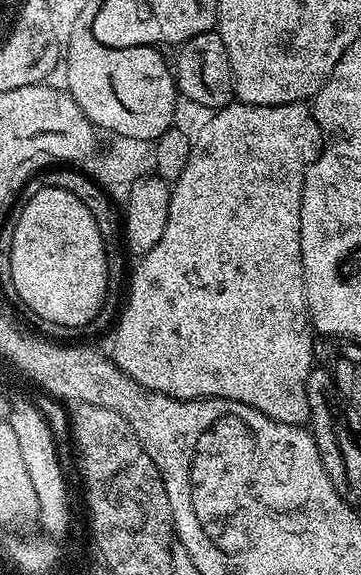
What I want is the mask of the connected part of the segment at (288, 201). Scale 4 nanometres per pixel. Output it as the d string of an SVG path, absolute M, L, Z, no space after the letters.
M234 102L226 104L223 108L216 109L210 116L213 117L202 126L201 133L195 136L195 139L192 141L189 149L189 157L187 158L187 162L191 162L191 166L193 166L193 178L195 178L195 224L171 224L171 226L163 226L163 238L159 238L159 242L146 256L142 256L136 261L137 269L134 270L133 277L129 280L129 297L125 300L125 309L121 312L121 321L117 324L117 333L113 336L113 352L111 351L111 359L113 363L119 366L119 370L123 370L131 379L135 382L139 382L144 388L152 392L158 392L164 396L173 396L176 400L207 400L216 398L219 400L243 402L247 406L259 410L269 420L301 426L309 419L309 403L307 402L305 383L307 382L310 372L312 372L315 367L315 361L313 361L313 340L315 340L315 333L305 324L304 300L301 294L301 269L297 251L297 229L300 227L301 187L305 185L305 181L301 179L302 164L305 164L306 160L312 159L313 152L317 151L317 130L319 126L313 117L312 107L305 102L276 104L275 106L255 106L254 104Z

